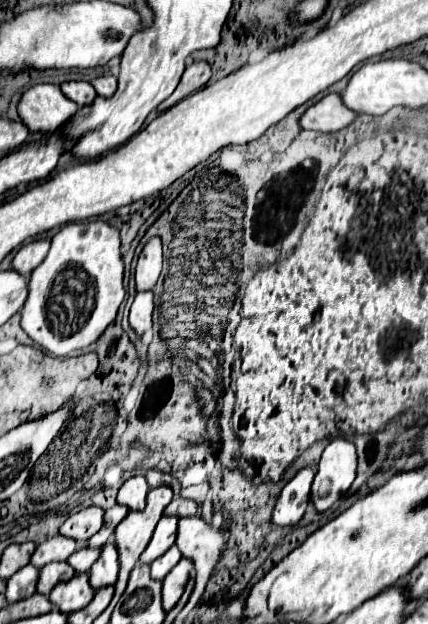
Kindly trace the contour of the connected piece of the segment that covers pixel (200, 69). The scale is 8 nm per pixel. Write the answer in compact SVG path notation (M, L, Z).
M196 61L196 63L192 63L190 67L186 67L186 71L184 71L184 75L182 75L176 91L174 91L166 101L162 101L162 103L158 105L158 111L160 111L160 113L166 111L166 109L170 109L172 105L176 105L178 101L182 101L184 97L188 97L188 95L192 95L194 91L202 89L202 87L208 83L208 79L210 79L210 65L208 65L206 61Z

